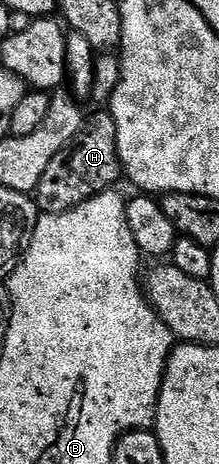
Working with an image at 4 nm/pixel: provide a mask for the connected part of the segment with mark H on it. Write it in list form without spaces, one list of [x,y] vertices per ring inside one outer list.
[[[99,110],[96,116],[86,117],[83,131],[75,135],[69,146],[57,150],[53,162],[49,162],[45,174],[41,174],[41,182],[33,193],[35,207],[48,216],[60,216],[94,196],[114,189],[119,176],[121,180],[123,175],[123,164],[117,154],[117,126],[110,111]]]

